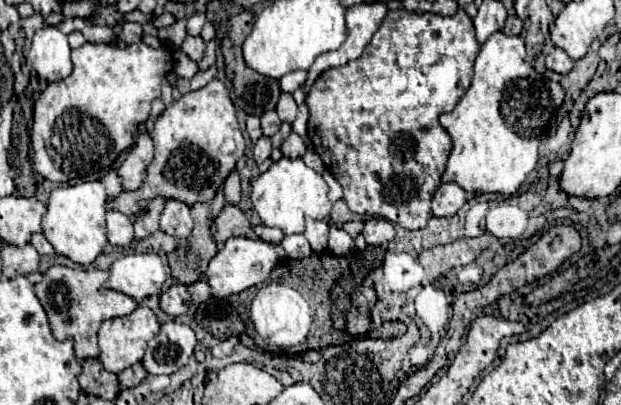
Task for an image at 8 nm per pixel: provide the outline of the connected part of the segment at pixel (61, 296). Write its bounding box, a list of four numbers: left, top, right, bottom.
[34,265,138,359]

